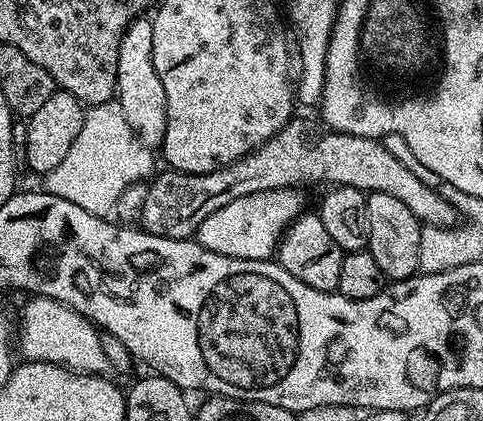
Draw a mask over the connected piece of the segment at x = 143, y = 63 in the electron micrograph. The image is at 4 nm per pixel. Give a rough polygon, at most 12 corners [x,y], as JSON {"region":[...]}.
{"region":[[130,22],[116,101],[143,145],[161,147],[169,106],[154,25]]}

